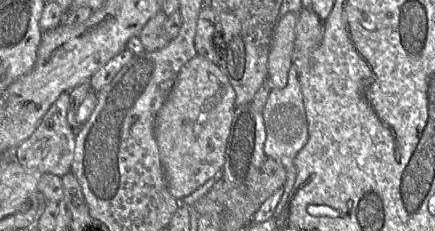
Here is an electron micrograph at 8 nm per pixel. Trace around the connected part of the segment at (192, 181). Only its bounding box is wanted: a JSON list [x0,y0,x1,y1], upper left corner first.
[154,55,236,200]

